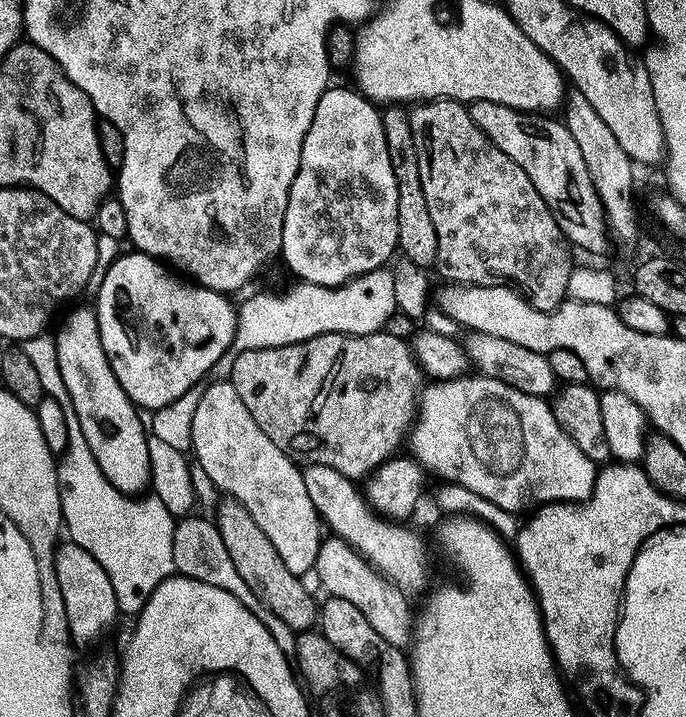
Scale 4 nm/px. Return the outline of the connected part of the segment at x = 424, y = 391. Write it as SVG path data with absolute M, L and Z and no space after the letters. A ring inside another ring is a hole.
M465 374L456 377L454 380L437 379L437 384L432 382L425 383L421 389L420 399L418 401L418 428L420 424L420 453L418 459L420 465L424 468L425 473L441 476L439 479L444 482L455 482L466 486L466 490L474 490L474 494L478 494L482 498L486 498L490 502L494 502L494 506L498 506L502 510L513 514L521 514L527 508L532 508L535 504L560 504L556 506L571 506L589 500L594 490L594 482L598 478L598 466L590 458L586 458L586 454L582 454L582 450L578 450L578 446L574 446L574 442L564 433L562 426L558 426L558 422L554 418L549 401L539 396L531 396L522 390L518 390L514 386L510 386L506 382L497 380L491 374L485 376L472 376L473 374Z

